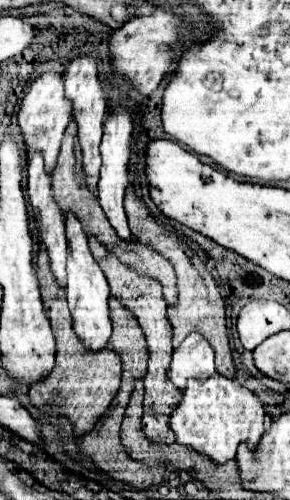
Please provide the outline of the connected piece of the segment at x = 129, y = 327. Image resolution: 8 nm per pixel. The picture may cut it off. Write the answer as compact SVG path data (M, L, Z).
M111 297L111 321L113 321L113 339L109 341L109 349L113 349L123 363L125 379L143 379L147 375L147 359L149 349L143 337L143 331L133 319L133 313L125 311L117 299Z

